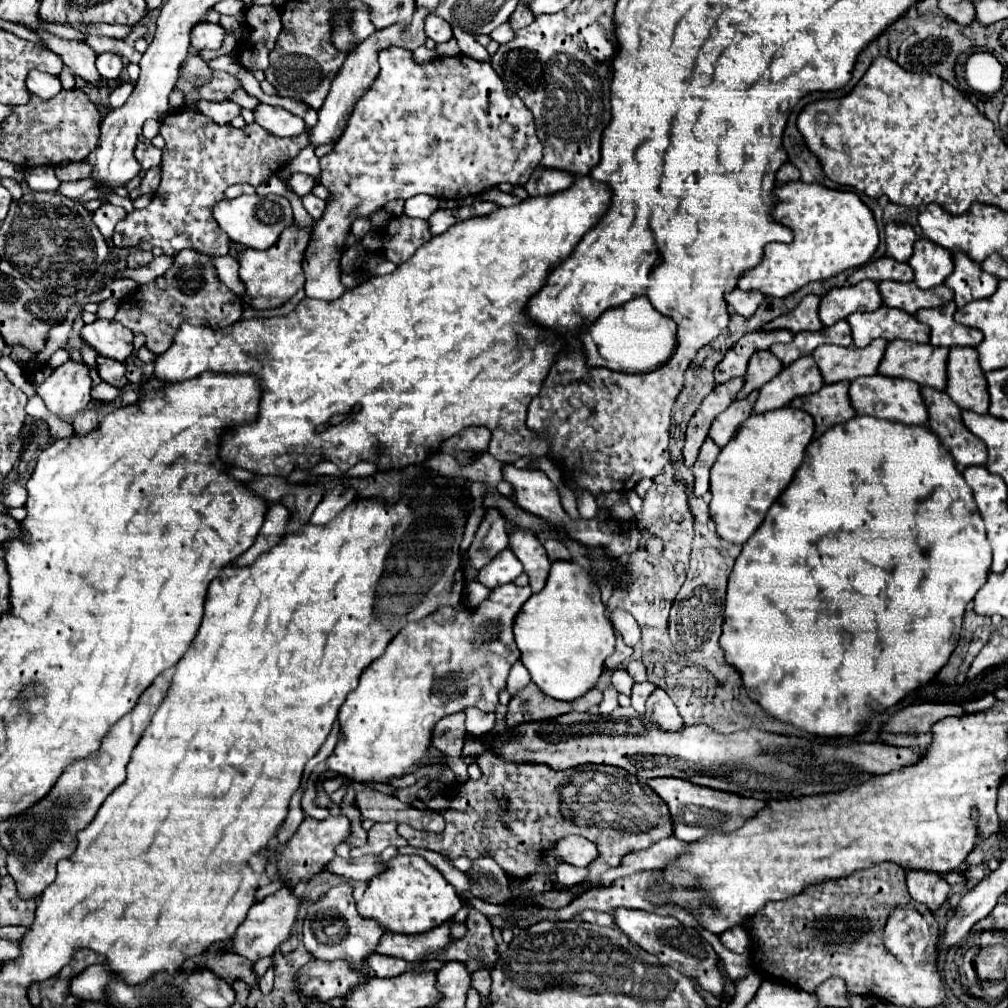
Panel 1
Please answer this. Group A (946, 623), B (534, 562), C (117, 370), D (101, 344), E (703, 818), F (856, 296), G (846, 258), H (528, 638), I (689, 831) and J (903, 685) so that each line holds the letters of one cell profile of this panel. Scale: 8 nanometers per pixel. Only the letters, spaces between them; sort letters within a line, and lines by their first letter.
A J
B
C
D
E I
F
G
H

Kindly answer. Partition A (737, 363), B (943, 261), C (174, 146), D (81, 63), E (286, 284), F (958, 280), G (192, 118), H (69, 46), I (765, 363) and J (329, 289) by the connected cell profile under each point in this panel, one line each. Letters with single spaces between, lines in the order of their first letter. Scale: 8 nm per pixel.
A
B
C G
D H
E
F
I
J

